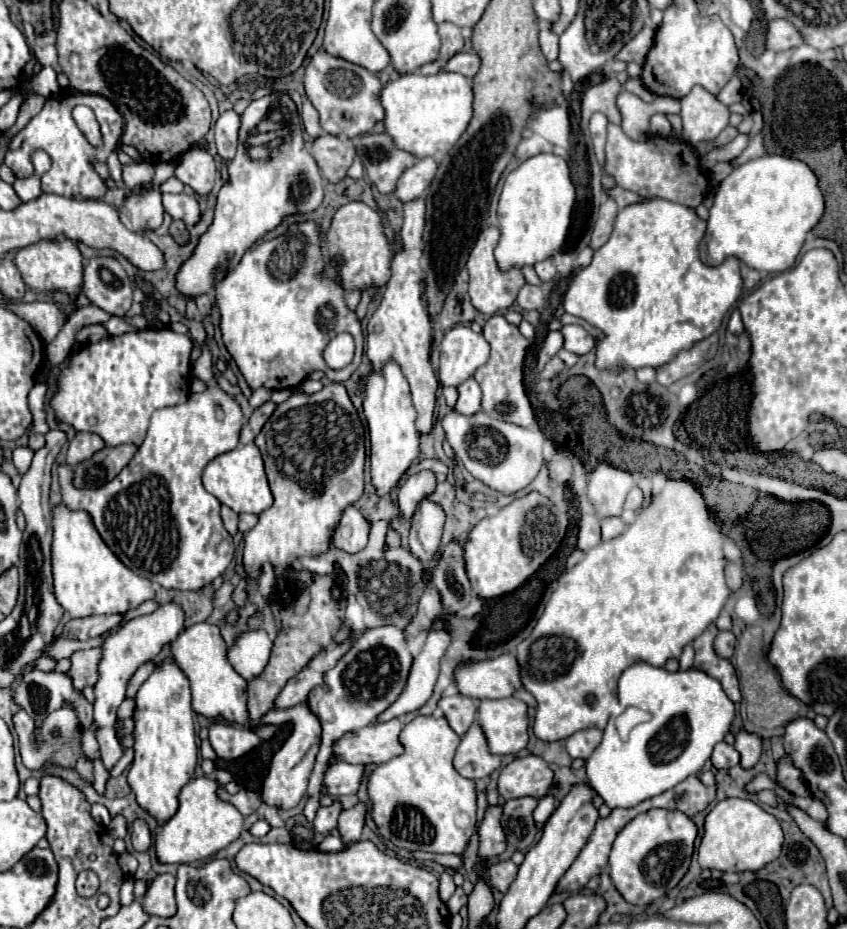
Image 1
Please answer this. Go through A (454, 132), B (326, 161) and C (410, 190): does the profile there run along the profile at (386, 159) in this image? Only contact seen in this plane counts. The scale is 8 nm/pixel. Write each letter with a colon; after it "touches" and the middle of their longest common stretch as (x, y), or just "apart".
A: touches (399, 147)
B: touches (355, 148)
C: touches (401, 175)

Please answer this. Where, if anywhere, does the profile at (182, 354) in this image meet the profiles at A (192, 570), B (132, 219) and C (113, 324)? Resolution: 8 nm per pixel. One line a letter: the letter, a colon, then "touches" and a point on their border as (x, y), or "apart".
A: touches (154, 412)
B: apart
C: touches (124, 332)

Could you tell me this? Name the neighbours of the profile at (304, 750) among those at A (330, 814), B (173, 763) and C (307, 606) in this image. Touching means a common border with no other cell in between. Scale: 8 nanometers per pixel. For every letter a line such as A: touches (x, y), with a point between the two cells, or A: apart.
A: apart
B: apart
C: touches (267, 712)

